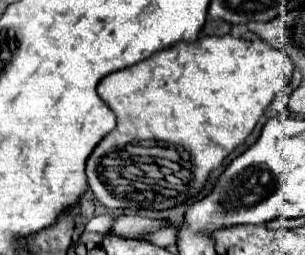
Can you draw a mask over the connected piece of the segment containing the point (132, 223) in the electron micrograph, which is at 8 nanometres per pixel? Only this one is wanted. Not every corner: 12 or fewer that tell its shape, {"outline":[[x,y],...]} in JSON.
{"outline":[[121,214],[111,230],[143,238],[165,226],[161,220]]}

